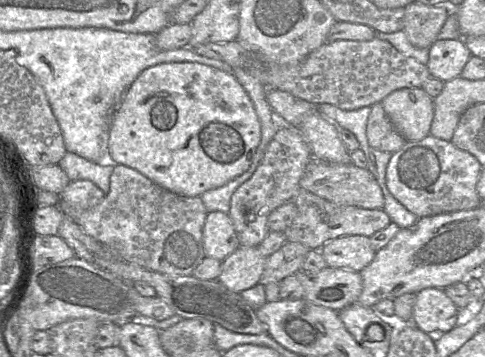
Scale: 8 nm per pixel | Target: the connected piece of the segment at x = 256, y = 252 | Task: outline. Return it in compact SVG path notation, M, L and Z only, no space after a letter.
M240 246L222 262L218 281L236 293L252 288L260 282L266 259L258 247Z

